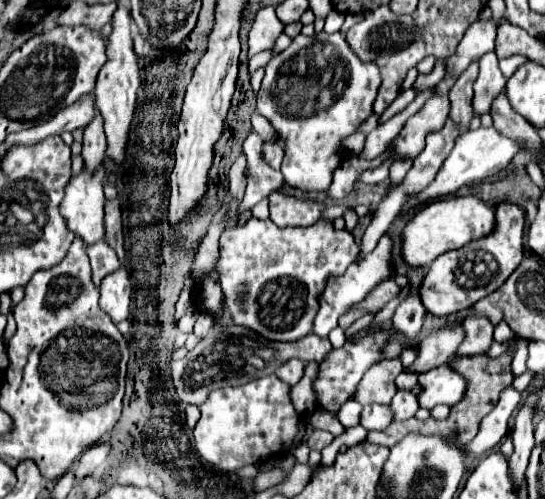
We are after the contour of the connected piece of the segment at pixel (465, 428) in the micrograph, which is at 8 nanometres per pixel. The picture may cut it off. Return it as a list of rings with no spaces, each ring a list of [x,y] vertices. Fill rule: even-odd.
[[[505,352],[501,354],[499,358],[485,358],[485,356],[465,356],[465,358],[453,358],[451,366],[457,368],[457,372],[461,372],[461,376],[469,378],[469,392],[465,394],[465,400],[461,400],[459,404],[451,406],[451,412],[445,420],[435,420],[435,418],[429,418],[425,422],[419,422],[417,418],[409,418],[409,420],[403,420],[403,422],[393,422],[387,430],[373,430],[367,434],[367,440],[373,442],[373,444],[381,444],[381,446],[395,446],[407,432],[421,432],[421,434],[451,434],[451,432],[457,432],[459,438],[457,442],[461,446],[465,446],[467,442],[471,442],[477,434],[477,428],[481,424],[481,420],[495,408],[495,404],[499,402],[499,394],[501,390],[507,386],[511,386],[513,382],[513,372],[511,372],[511,360],[513,360],[513,354],[511,352]]]

